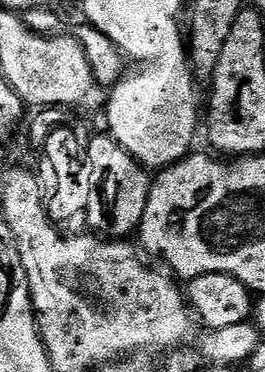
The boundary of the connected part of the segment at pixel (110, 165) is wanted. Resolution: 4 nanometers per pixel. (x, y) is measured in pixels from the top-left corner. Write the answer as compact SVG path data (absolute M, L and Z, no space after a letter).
M102 132L87 142L87 170L91 180L91 218L102 235L109 240L125 240L138 233L143 212L147 212L147 200L151 174L146 167L127 152L123 144L113 139L112 134Z

